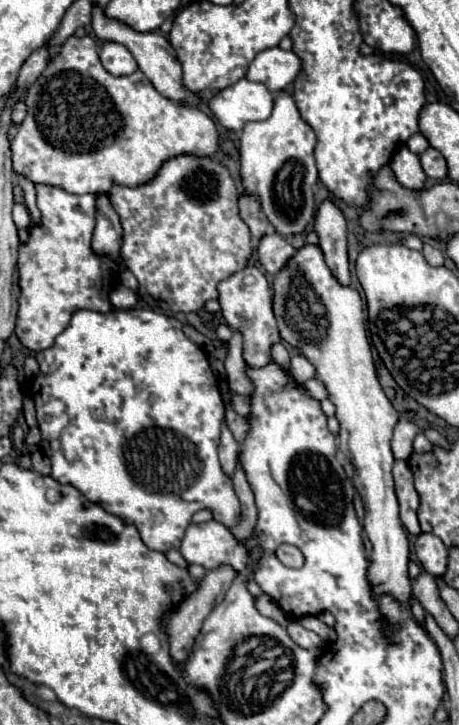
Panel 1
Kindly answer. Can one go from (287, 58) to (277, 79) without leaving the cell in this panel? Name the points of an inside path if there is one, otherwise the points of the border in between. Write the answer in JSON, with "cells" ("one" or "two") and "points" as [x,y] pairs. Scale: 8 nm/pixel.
{"cells":"one","points":[[286,73]]}

